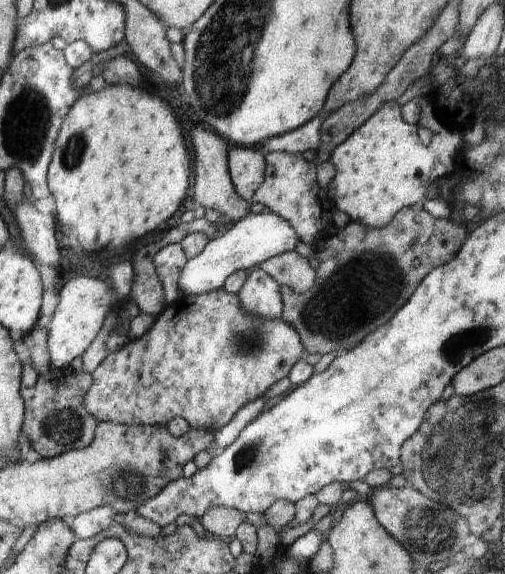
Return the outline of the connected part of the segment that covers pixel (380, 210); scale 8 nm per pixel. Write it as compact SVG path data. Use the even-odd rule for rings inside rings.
M425 98L420 99L419 106L419 122L410 125L402 119L401 105L396 100L384 102L330 154L335 176L329 193L336 209L346 213L352 222L371 228L384 227L402 208L422 206L434 181L456 169L454 159L464 148L463 130L443 126ZM420 126L433 131L429 146L418 143Z

